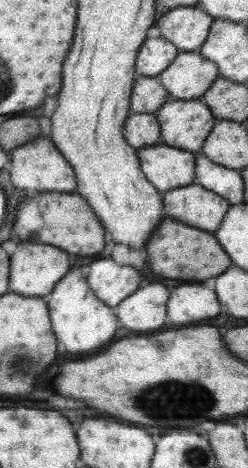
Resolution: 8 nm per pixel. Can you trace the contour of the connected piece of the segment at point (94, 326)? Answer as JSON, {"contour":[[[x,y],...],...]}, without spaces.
{"contour":[[[70,269],[66,275],[62,275],[62,279],[54,284],[52,291],[48,294],[46,306],[53,335],[64,345],[66,353],[72,353],[72,355],[86,355],[86,353],[100,351],[112,341],[116,329],[120,327],[114,309],[107,307],[92,293],[85,276],[79,269]]]}

